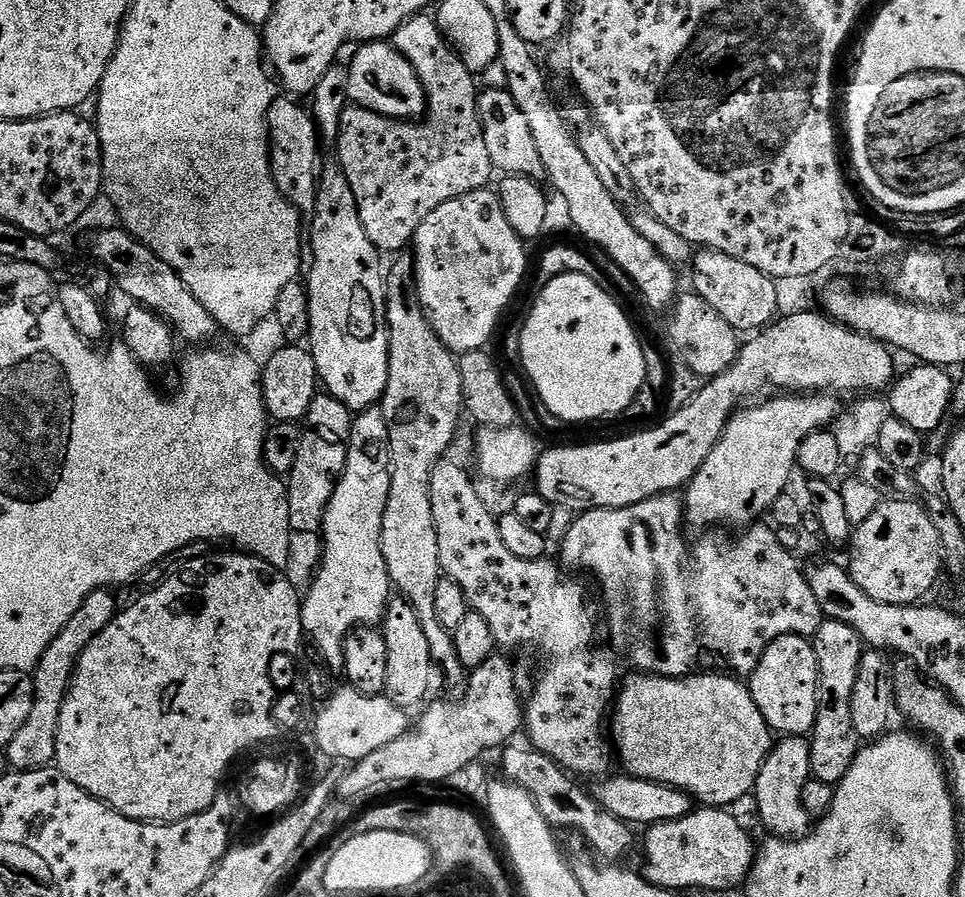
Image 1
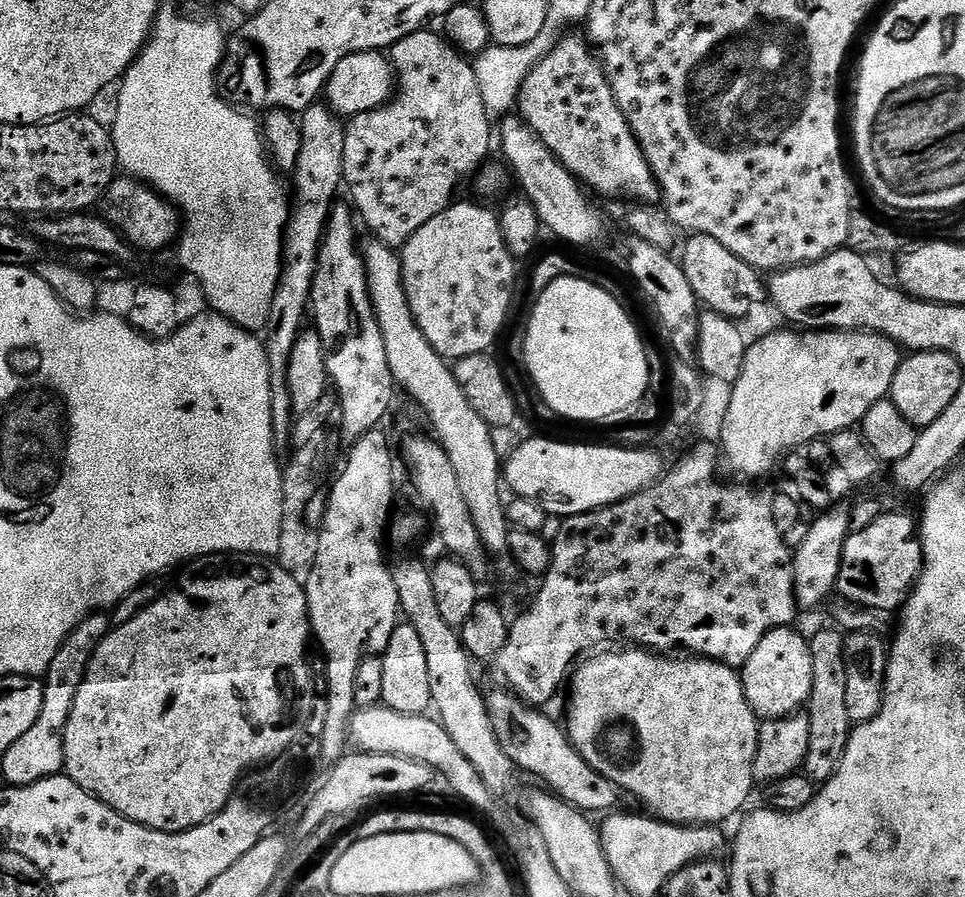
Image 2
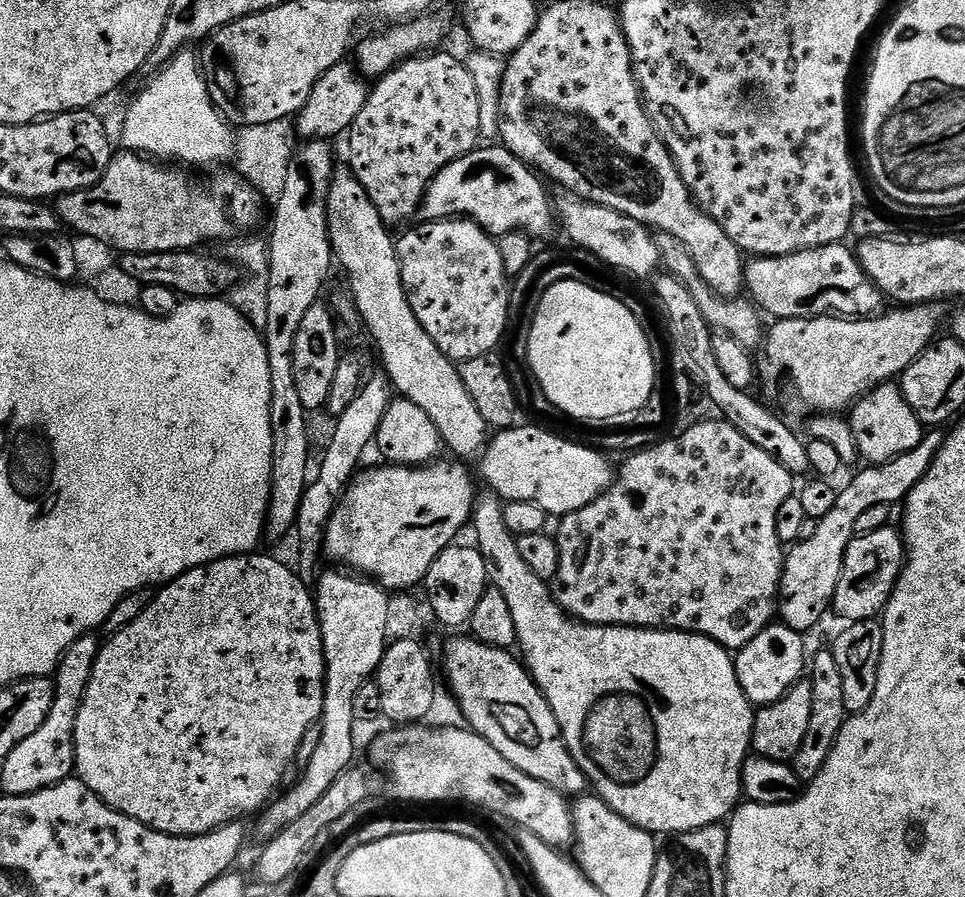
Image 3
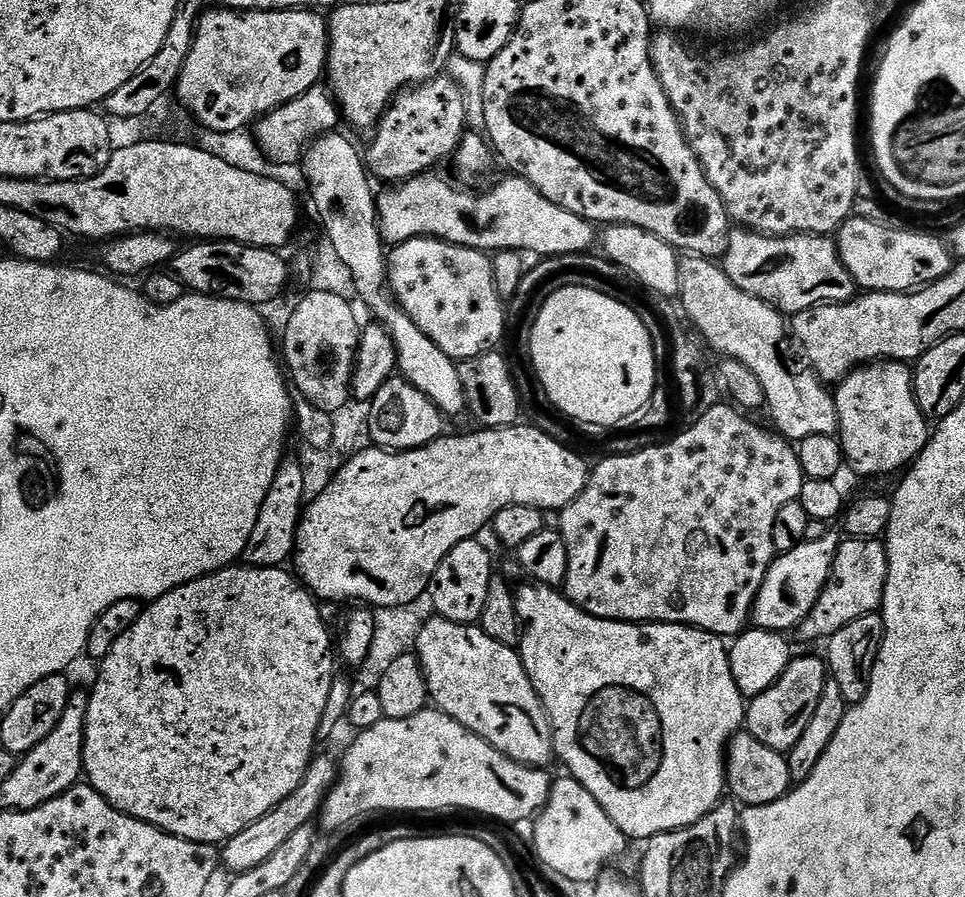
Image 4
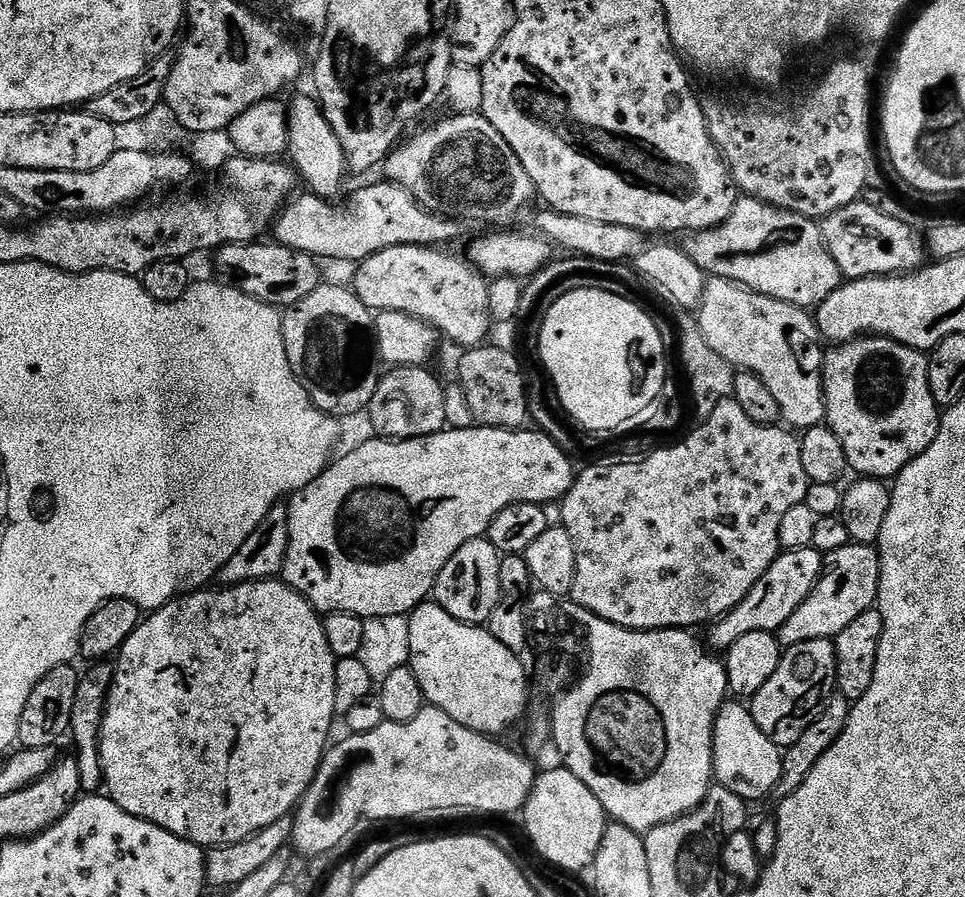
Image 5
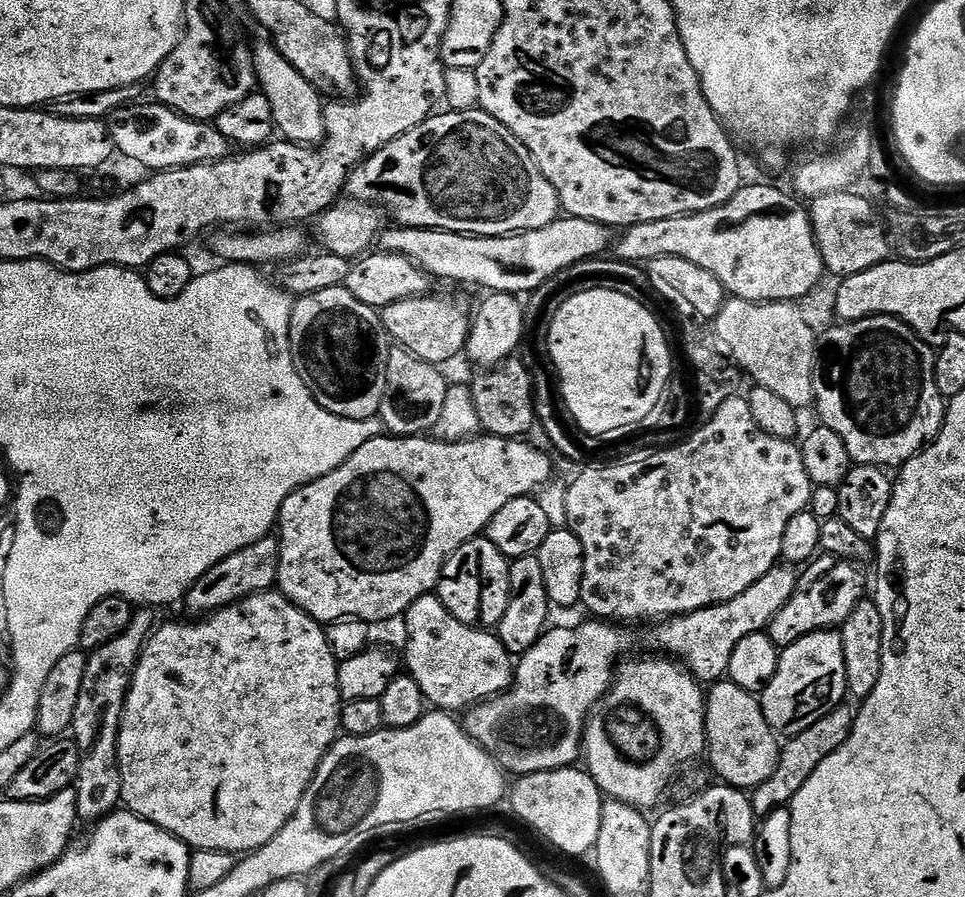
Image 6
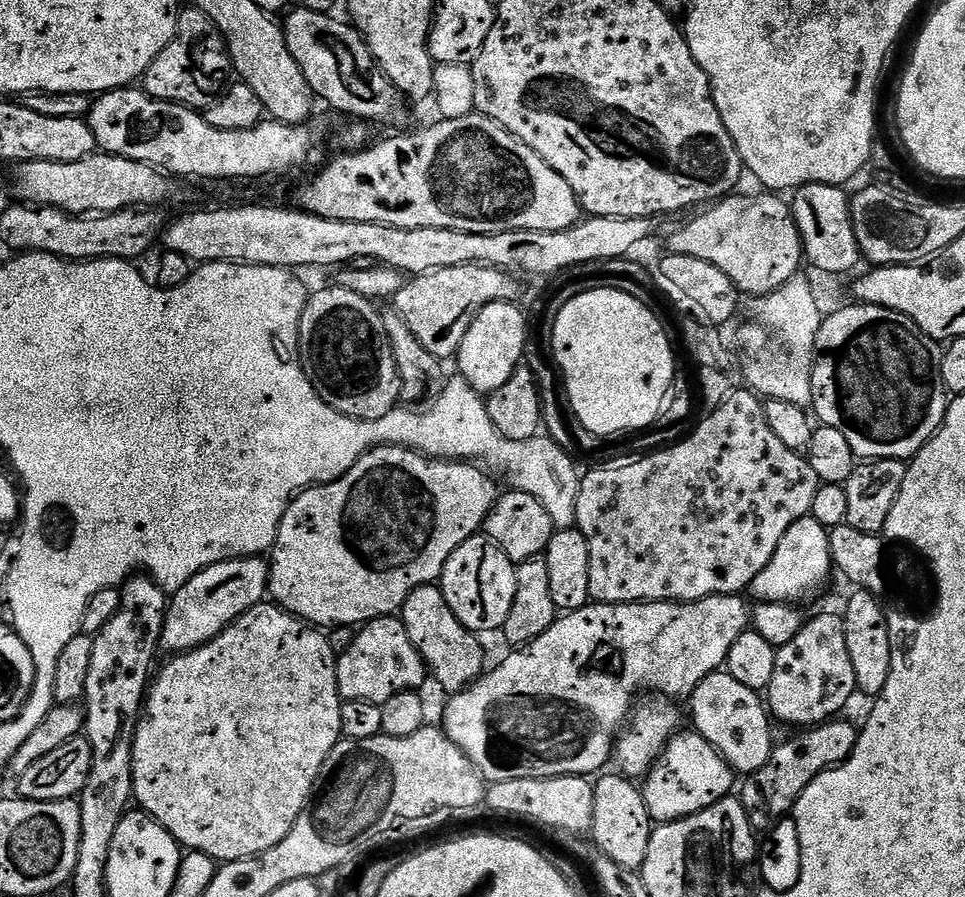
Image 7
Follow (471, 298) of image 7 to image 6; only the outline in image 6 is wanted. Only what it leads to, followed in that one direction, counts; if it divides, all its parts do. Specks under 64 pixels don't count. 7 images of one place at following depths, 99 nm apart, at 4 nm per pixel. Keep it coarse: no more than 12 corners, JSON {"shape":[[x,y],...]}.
{"shape":[[415,296],[380,312],[389,337],[422,362],[465,351],[470,308]]}

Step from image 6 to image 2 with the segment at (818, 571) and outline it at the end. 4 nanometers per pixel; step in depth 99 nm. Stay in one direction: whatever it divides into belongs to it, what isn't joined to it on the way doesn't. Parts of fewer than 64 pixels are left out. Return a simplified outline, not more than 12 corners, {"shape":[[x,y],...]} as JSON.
{"shape":[[885,511],[849,535],[836,592],[903,608],[924,565],[918,524]]}

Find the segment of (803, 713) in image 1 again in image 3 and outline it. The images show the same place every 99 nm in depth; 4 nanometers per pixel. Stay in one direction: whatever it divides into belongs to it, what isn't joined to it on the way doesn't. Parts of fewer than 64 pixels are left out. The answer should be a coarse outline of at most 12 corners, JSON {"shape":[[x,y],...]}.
{"shape":[[783,622],[735,653],[753,706],[778,702],[806,672],[805,637]]}

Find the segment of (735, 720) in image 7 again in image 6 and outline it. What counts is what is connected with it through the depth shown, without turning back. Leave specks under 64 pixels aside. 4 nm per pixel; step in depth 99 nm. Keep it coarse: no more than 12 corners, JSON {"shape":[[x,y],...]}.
{"shape":[[730,679],[707,689],[706,760],[755,790],[782,744],[759,699]]}

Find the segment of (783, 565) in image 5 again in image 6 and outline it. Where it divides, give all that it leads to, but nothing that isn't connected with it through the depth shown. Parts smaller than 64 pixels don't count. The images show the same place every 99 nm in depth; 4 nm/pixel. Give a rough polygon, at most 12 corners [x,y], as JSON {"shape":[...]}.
{"shape":[[771,568],[750,590],[651,625],[649,649],[711,686],[734,646],[765,631],[798,572]]}

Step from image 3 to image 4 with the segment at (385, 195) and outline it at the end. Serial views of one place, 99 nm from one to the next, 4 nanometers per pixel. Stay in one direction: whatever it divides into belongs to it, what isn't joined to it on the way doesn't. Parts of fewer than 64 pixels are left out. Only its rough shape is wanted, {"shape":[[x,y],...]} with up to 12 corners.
{"shape":[[447,74],[405,88],[371,133],[377,181],[423,176],[466,135]]}

